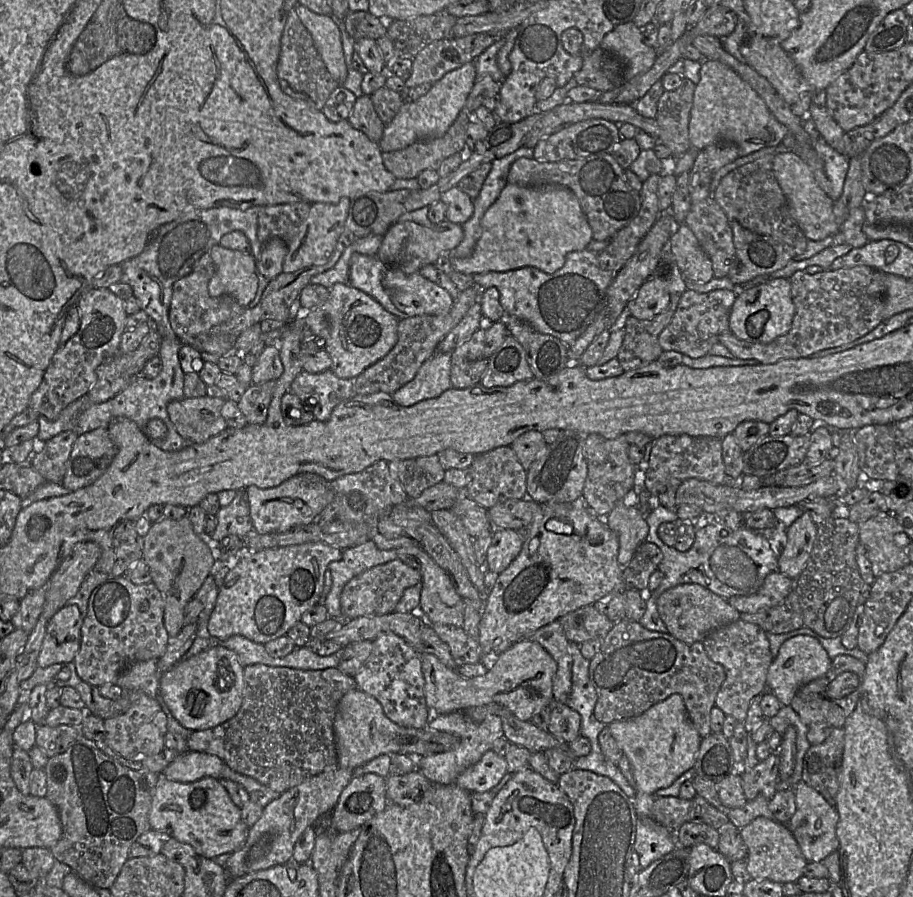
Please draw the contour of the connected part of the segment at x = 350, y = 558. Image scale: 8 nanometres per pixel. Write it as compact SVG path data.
M366 541L342 550L342 558L328 565L328 571L332 578L332 586L324 602L328 616L344 621L340 594L345 584L362 572L396 558L397 554L394 549L379 549L373 541Z

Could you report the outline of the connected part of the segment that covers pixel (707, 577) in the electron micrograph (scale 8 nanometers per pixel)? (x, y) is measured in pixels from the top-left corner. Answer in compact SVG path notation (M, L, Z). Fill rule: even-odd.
M655 504L645 513L645 519L649 527L645 542L653 543L661 550L662 561L657 570L663 573L658 588L644 593L646 609L638 623L649 631L667 633L667 628L657 611L657 599L668 589L682 584L697 584L727 601L733 596L755 594L766 576L778 569L778 548L775 547L772 538L767 538L763 532L744 526L732 531L723 525L710 522L696 529L691 548L680 552L674 547L665 545L657 534L657 529L662 523L675 523L678 520L674 509Z

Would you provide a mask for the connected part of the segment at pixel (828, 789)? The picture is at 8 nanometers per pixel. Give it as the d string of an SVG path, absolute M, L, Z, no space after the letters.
M843 728L834 729L823 743L811 745L803 760L802 780L817 790L835 808L844 736Z

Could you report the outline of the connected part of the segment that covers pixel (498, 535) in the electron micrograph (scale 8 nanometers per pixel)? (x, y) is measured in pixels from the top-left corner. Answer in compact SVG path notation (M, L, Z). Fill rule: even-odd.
M493 529L487 550L486 571L503 572L521 551L524 539L513 529Z

